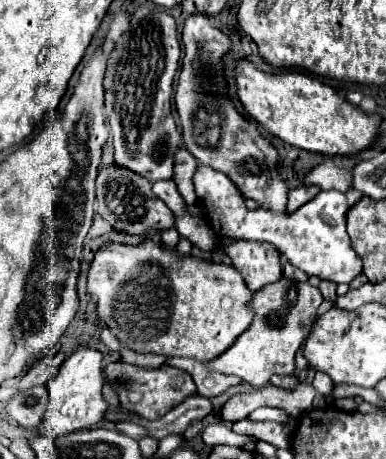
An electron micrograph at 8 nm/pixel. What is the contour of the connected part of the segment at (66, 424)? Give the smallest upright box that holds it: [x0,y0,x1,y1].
[40,345,108,437]

